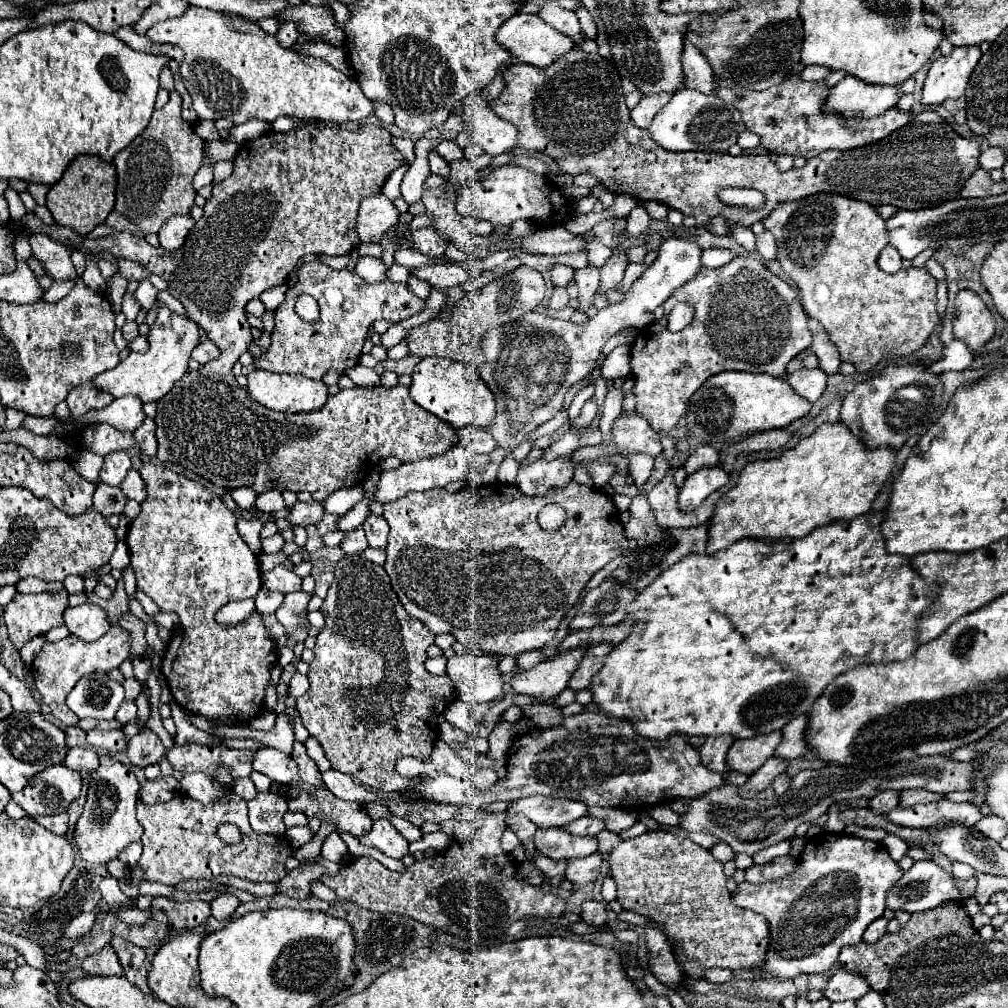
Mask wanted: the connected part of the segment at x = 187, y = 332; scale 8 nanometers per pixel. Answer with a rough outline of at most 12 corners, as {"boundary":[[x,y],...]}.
{"boundary":[[157,310],[149,352],[93,378],[97,390],[161,400],[187,372],[197,324]]}

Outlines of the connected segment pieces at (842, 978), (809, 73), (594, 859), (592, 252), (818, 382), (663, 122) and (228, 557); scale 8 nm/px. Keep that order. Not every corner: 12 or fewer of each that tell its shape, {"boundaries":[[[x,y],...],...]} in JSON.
{"boundaries":[[[837,970],[823,996],[859,1000],[869,992],[863,976]],[[805,66],[803,80],[823,80],[831,70],[823,66]],[[601,852],[569,860],[565,878],[575,890],[597,880]],[[597,238],[589,244],[587,262],[601,268],[613,256],[611,248]],[[819,368],[797,370],[785,380],[799,396],[815,402],[827,386]],[[689,88],[653,118],[669,152],[727,152],[745,124]],[[145,462],[127,532],[137,586],[179,626],[173,700],[251,720],[275,642],[215,612],[259,560],[201,484]]]}

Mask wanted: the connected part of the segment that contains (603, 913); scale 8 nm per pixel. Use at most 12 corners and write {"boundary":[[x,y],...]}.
{"boundary":[[587,900],[581,906],[581,920],[591,926],[607,922],[603,902]]}

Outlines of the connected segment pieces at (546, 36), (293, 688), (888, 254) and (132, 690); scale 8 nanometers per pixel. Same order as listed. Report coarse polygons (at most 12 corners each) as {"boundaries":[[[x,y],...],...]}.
{"boundaries":[[[521,12],[497,42],[519,62],[547,68],[575,46],[539,16]],[[296,672],[289,684],[289,696],[298,698],[309,689],[307,676]],[[885,246],[877,258],[883,272],[901,270],[901,256],[893,246]],[[125,680],[125,700],[137,700],[141,692],[139,680]]]}

